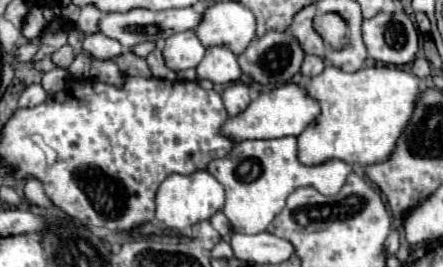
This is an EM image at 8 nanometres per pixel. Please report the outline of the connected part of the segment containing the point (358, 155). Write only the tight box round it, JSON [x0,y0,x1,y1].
[298,65,422,165]

